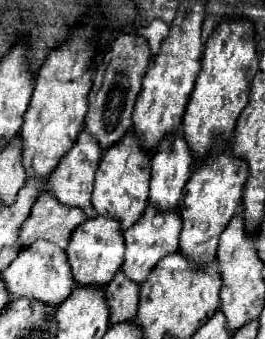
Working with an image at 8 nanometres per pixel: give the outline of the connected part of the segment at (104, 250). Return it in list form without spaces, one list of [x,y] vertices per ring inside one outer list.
[[[96,216],[92,220],[86,220],[72,232],[72,240],[66,248],[66,254],[76,284],[108,286],[124,260],[124,238],[118,222],[110,216]]]

